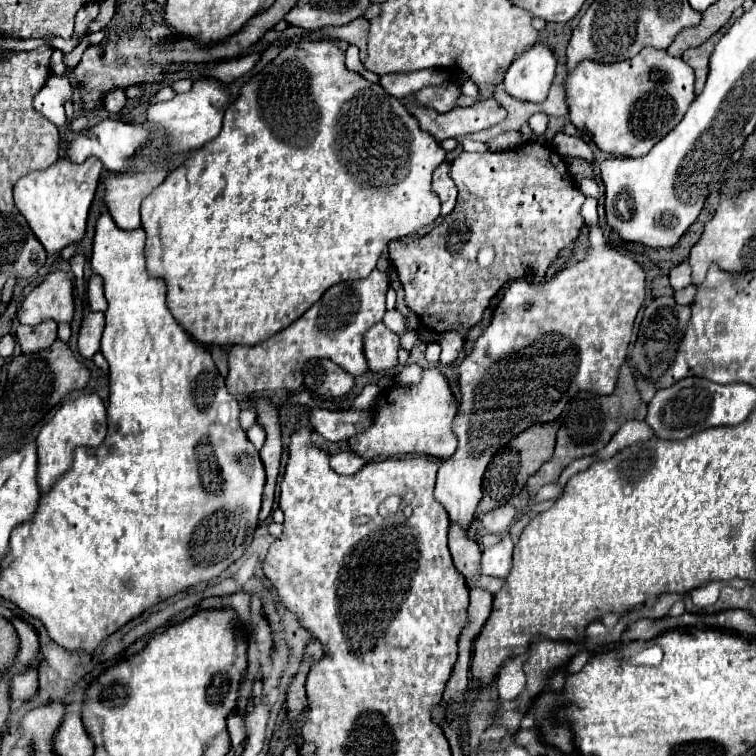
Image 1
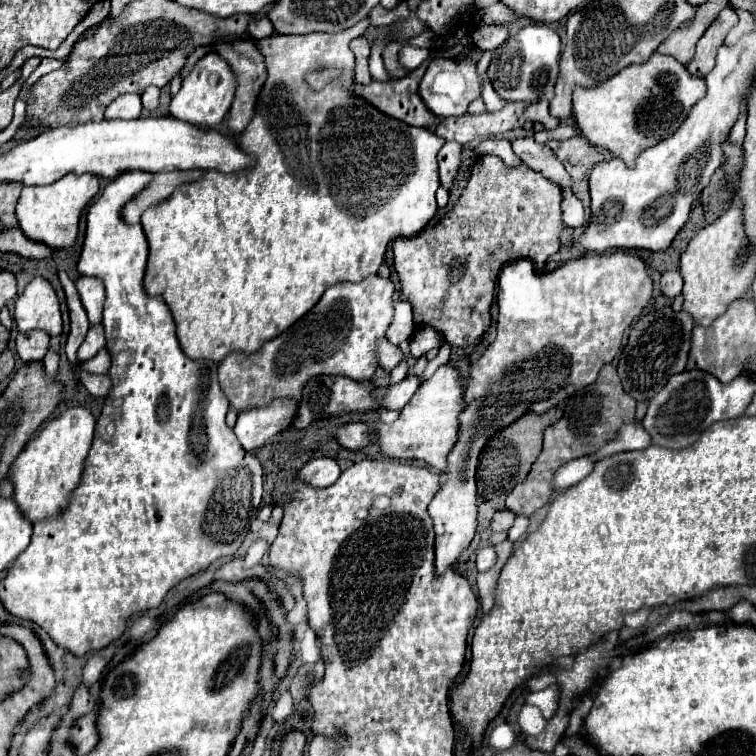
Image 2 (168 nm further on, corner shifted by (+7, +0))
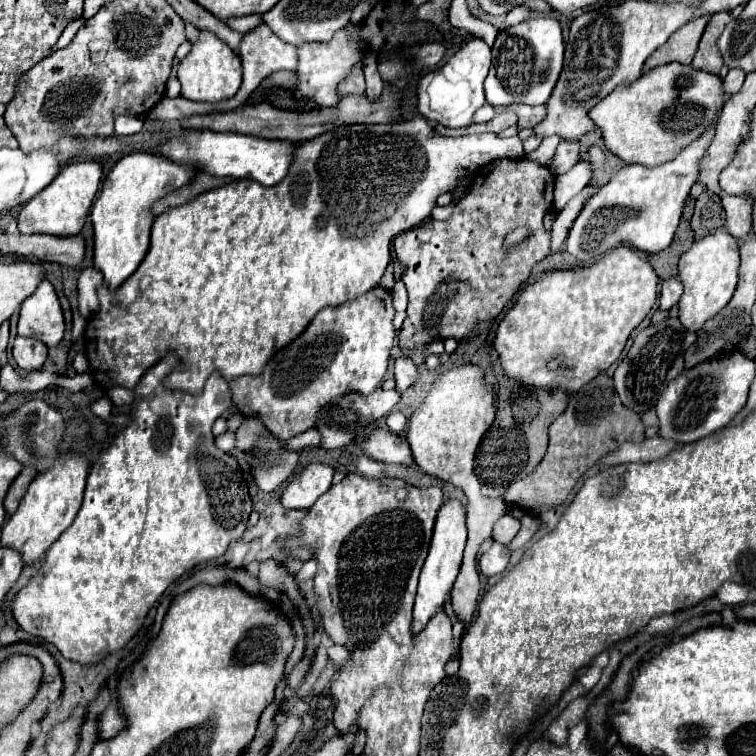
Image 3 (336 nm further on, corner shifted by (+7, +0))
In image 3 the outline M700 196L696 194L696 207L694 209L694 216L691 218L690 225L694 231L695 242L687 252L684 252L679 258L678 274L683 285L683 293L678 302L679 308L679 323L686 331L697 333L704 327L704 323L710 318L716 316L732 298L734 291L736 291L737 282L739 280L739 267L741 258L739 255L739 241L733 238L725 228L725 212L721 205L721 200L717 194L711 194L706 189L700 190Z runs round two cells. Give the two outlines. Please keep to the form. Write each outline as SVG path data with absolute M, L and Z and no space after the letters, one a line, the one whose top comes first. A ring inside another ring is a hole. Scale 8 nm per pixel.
M706 189L696 194L696 207L690 225L694 231L694 239L700 239L714 233L718 228L725 227L725 212L717 194L711 194Z
M722 227L706 237L695 239L691 248L680 256L677 277L682 282L683 293L677 304L678 319L686 331L699 332L704 323L716 316L732 298L739 280L739 243Z

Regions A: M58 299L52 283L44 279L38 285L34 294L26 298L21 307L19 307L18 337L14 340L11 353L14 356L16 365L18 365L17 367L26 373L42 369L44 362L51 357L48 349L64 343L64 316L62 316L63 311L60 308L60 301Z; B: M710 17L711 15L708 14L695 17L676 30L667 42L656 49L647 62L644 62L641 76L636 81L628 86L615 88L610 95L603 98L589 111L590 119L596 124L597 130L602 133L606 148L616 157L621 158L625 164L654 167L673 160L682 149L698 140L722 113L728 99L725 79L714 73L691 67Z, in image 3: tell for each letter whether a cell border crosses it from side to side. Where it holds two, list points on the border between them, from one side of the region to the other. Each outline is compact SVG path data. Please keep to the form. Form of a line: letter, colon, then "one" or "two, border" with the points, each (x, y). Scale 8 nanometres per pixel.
A: two, border (18, 336), (35, 337), (48, 348)
B: two, border (690, 65), (671, 61), (656, 66), (641, 75)

